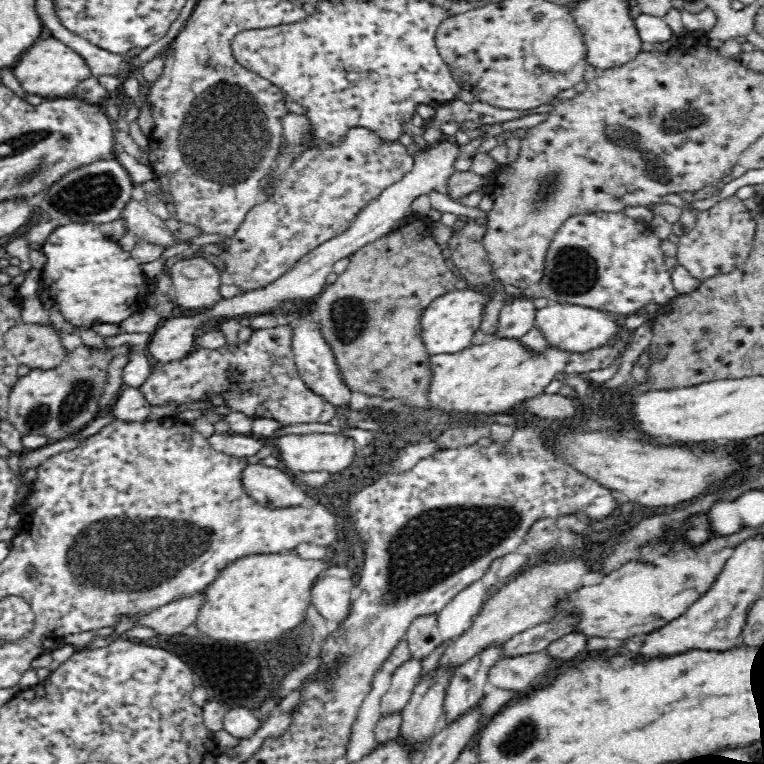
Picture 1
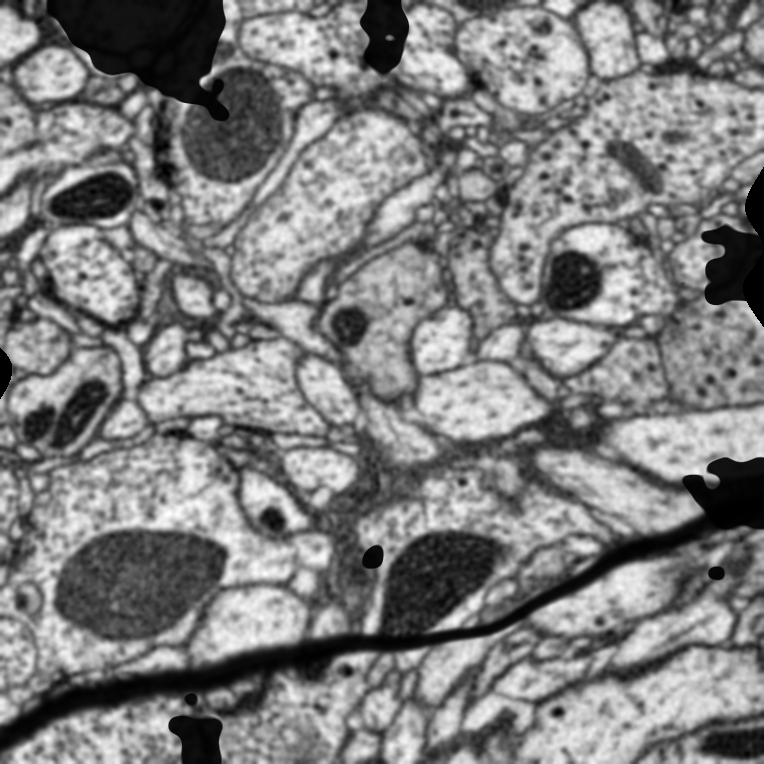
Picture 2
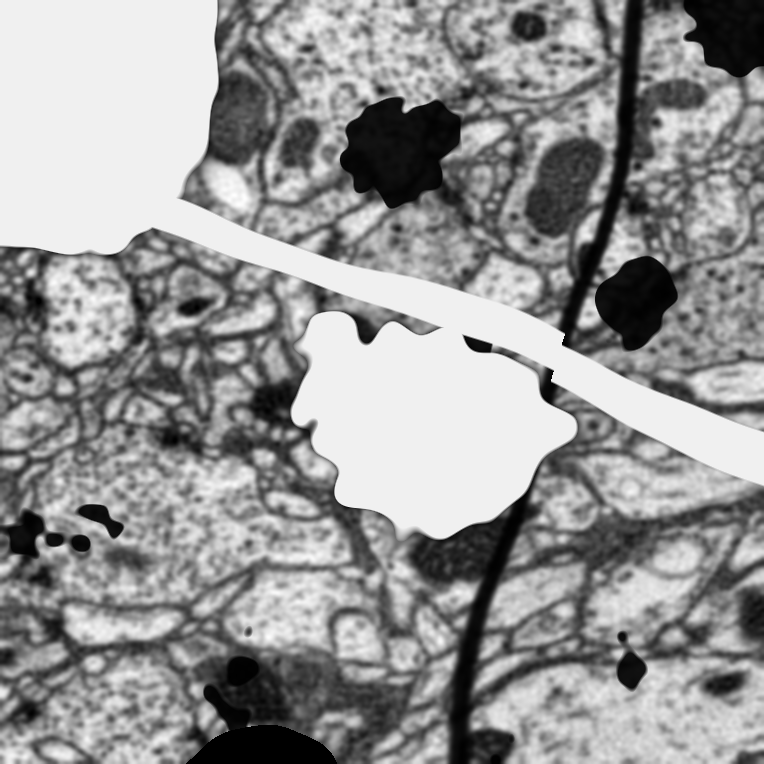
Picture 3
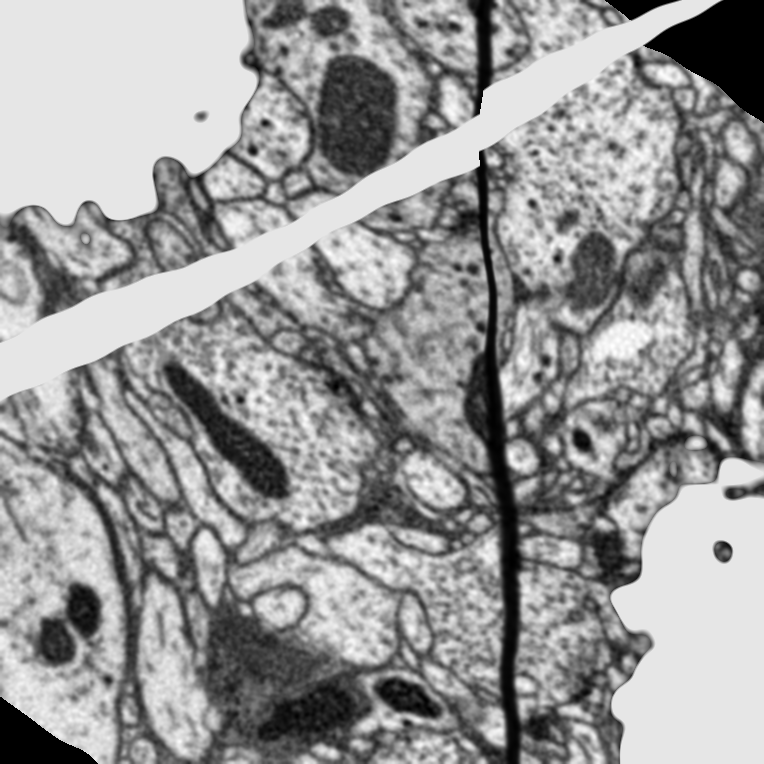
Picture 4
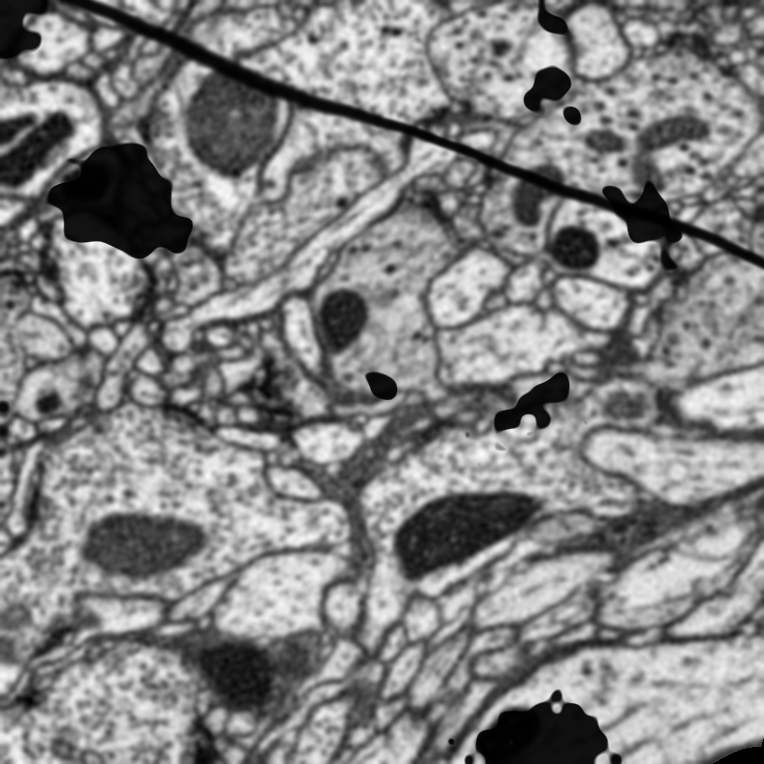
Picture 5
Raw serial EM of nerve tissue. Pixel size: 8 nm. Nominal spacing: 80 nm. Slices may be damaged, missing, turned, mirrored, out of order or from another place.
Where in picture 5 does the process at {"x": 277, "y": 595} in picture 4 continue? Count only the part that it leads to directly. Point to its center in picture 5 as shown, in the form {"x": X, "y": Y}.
{"x": 343, "y": 603}

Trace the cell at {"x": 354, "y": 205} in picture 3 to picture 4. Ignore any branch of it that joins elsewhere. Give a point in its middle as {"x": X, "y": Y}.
{"x": 570, "y": 347}

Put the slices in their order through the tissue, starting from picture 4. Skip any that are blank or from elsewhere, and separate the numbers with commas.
4, 3, 5, 1, 2

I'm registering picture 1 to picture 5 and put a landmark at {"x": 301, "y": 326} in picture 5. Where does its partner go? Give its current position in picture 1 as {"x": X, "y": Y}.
{"x": 303, "y": 328}

